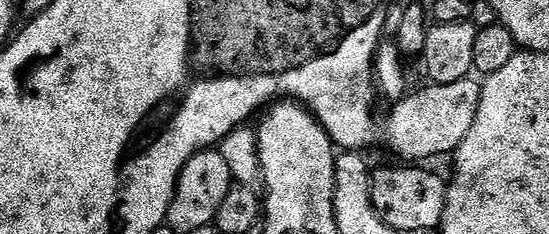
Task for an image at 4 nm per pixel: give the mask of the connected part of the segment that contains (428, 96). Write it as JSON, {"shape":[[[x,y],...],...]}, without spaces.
{"shape":[[[467,78],[459,79],[454,85],[424,85],[421,91],[413,90],[407,97],[393,102],[388,124],[384,127],[389,149],[401,155],[404,161],[424,161],[420,159],[432,159],[435,155],[451,156],[470,131],[478,111],[480,87],[472,82]]]}

